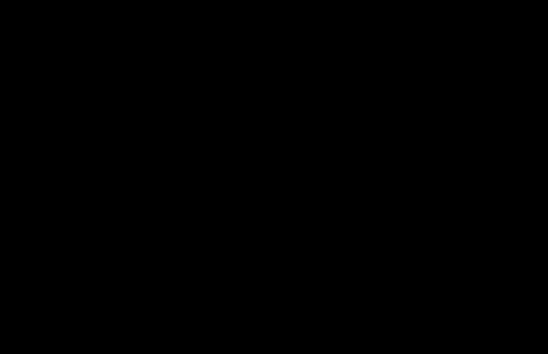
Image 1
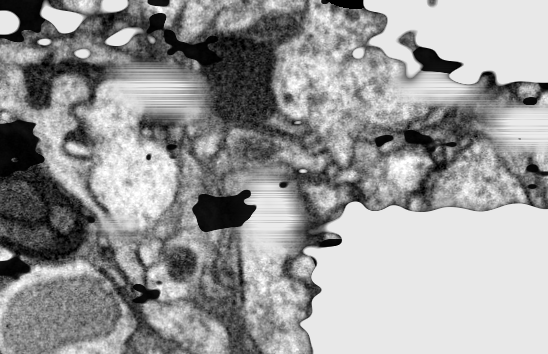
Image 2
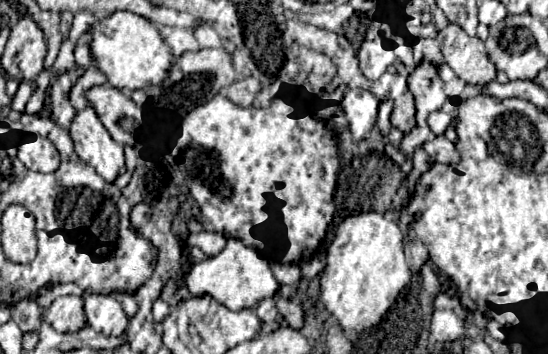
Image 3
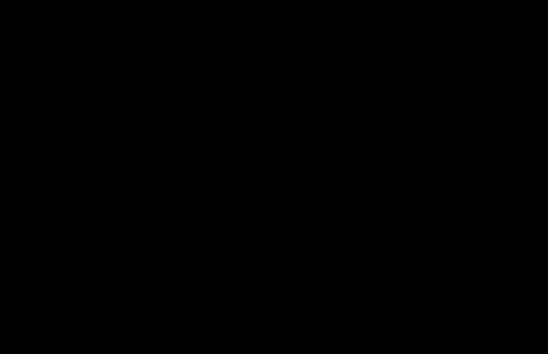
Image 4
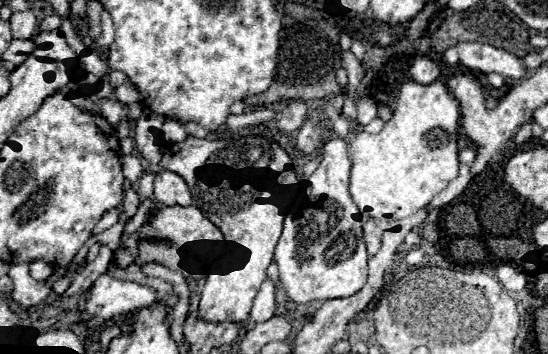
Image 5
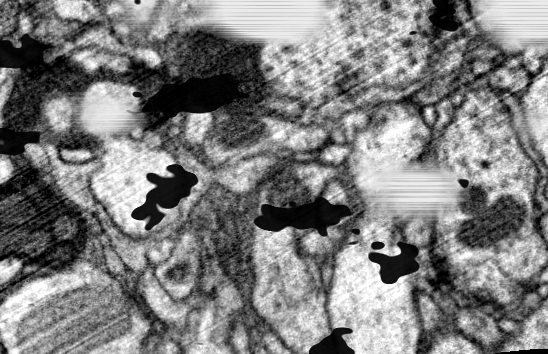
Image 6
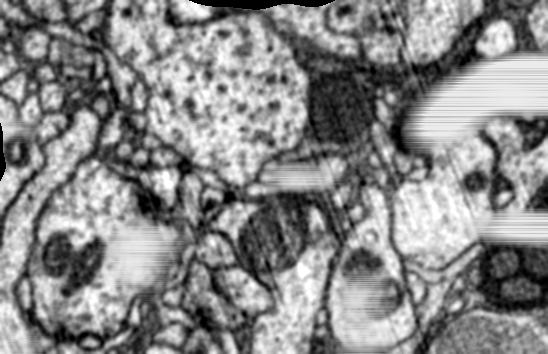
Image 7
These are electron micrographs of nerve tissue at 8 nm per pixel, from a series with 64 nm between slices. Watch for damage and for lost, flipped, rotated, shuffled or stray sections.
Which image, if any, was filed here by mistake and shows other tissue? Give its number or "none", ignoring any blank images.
3

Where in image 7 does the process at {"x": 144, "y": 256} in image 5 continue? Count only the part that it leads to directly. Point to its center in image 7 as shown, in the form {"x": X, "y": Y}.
{"x": 200, "y": 296}

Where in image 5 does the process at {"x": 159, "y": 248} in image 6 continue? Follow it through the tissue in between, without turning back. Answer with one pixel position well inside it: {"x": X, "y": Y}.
{"x": 373, "y": 238}

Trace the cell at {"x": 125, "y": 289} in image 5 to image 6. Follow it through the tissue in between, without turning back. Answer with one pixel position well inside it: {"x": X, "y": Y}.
{"x": 433, "y": 318}

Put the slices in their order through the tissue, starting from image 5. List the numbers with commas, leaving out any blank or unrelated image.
5, 7, 2, 6

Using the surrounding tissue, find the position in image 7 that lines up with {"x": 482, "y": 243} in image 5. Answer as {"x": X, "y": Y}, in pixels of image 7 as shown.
{"x": 528, "y": 284}

